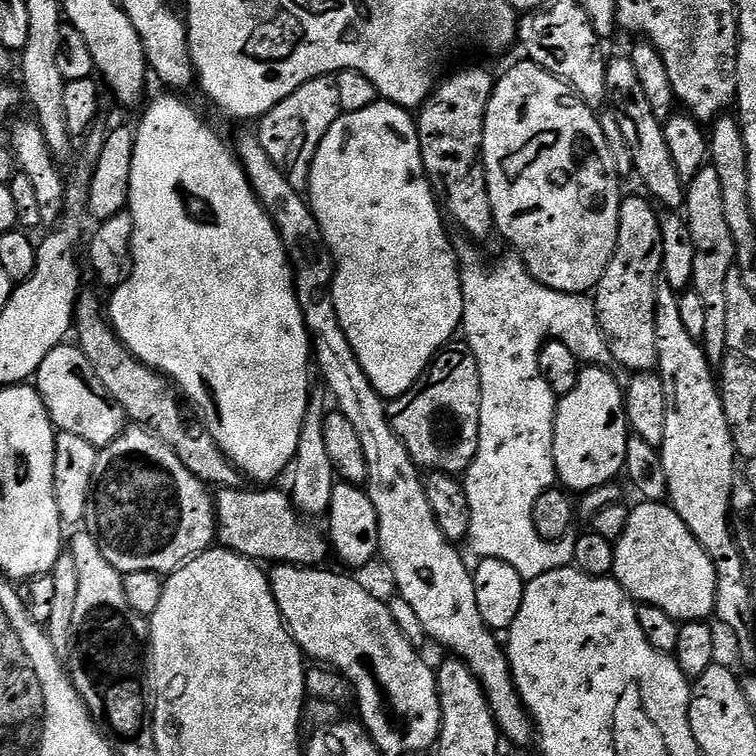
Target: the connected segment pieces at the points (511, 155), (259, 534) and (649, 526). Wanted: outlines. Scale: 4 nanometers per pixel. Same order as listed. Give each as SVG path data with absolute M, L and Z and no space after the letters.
M520 58L520 61L503 77L497 79L492 88L492 97L486 106L486 118L484 119L484 173L486 174L486 186L488 197L492 207L492 217L496 223L495 231L500 232L513 244L524 265L528 267L528 273L542 286L559 292L574 292L577 294L591 293L598 286L602 274L606 274L606 266L616 253L618 242L618 218L620 217L620 202L622 191L620 183L622 177L616 170L616 159L612 156L610 147L606 144L606 137L598 119L597 113L589 108L579 96L575 95L564 81L559 80L554 74L550 74L542 66L538 66L532 60Z
M241 486L239 488L222 488L219 489L215 493L214 496L214 503L216 506L216 535L218 537L219 543L223 545L223 547L227 548L229 552L237 552L240 556L245 556L247 560L251 560L253 562L265 562L264 560L272 560L271 563L273 565L278 564L298 564L301 566L320 566L323 565L325 562L324 559L327 556L330 556L330 541L325 535L323 531L320 532L318 529L315 528L315 523L309 522L305 517L301 516L299 510L292 505L292 498L291 495L287 491L279 492L276 489L276 486L268 486L265 487L263 490L256 490L260 492L251 492L247 486Z
M640 502L628 513L626 530L615 541L612 576L640 604L658 606L670 618L707 621L716 611L716 575L710 554L690 534L667 502Z

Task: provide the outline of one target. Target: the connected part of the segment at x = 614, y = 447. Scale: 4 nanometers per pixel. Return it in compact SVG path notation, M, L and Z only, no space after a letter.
M585 367L578 378L578 386L574 386L570 394L559 397L556 406L552 457L559 483L572 494L583 494L613 483L628 460L628 436L630 440L628 415L624 409L624 389L618 386L609 369Z

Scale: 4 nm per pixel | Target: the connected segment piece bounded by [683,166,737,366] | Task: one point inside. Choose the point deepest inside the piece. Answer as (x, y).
(715, 256)

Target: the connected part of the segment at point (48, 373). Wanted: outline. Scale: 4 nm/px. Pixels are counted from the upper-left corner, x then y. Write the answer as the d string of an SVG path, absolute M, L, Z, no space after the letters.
M72 342L59 344L46 358L42 358L42 366L38 366L34 377L34 387L40 392L49 418L60 432L78 434L78 438L86 438L99 450L114 438L124 433L126 417L122 406L108 396L106 386L94 374L94 366L82 354L82 350Z

